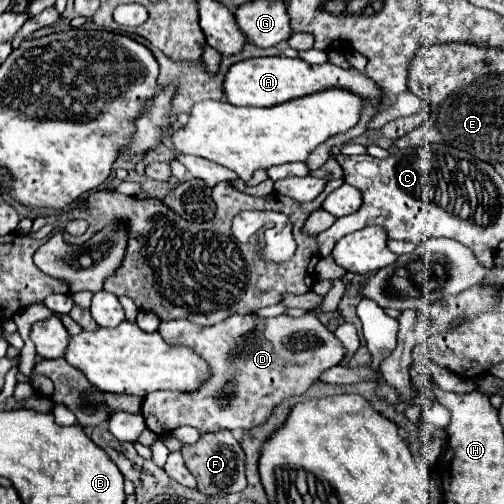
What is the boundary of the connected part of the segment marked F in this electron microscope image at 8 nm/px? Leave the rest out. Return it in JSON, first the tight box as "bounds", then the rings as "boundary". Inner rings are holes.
{"bounds":[182,429,246,495],"boundary":[[[224,429],[224,433],[204,433],[198,443],[184,445],[182,457],[186,467],[198,481],[198,491],[204,495],[220,495],[220,493],[238,493],[246,487],[244,477],[244,451],[232,433]]]}

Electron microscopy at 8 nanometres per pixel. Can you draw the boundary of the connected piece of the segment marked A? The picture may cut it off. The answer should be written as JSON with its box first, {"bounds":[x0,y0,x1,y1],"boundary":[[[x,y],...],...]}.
{"bounds":[224,55,386,107],"boundary":[[[284,55],[240,61],[230,67],[224,81],[224,93],[228,101],[232,105],[250,105],[250,107],[274,107],[290,99],[298,99],[298,97],[312,95],[326,89],[346,89],[350,93],[356,93],[366,105],[372,105],[372,107],[378,107],[382,103],[380,99],[386,95],[372,79],[364,77],[364,73],[356,71],[354,67],[340,69],[330,63],[308,65],[302,59],[288,59]]]}

